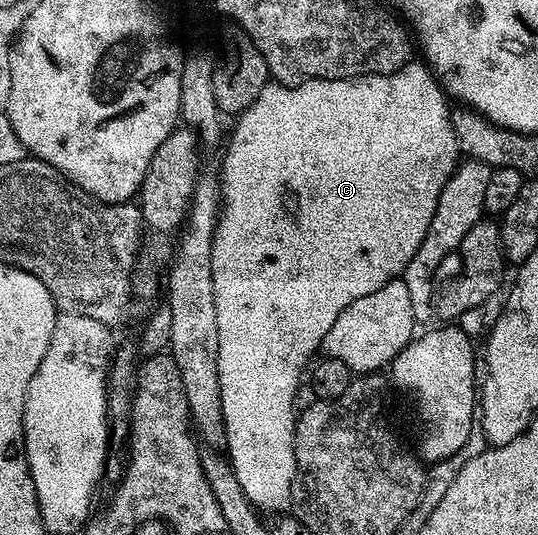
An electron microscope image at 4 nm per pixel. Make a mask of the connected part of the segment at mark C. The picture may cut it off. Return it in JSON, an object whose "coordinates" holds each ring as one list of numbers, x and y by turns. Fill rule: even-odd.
{"coordinates":[[411,62,400,70,383,76,355,76,352,80,306,80,293,86,268,82,264,90,256,94,256,102,252,102,252,106,237,117,238,125,230,136,230,145,227,146,226,157,222,160,222,211,212,242,212,286,216,298,218,335,216,366,220,384,220,410,226,431,224,452,229,464,234,467,240,490,244,490,250,503,263,513,281,513,290,502,296,470,294,399,298,396,298,383,301,380,303,383,304,373,315,359,314,351,317,353,321,349,322,340,328,330,332,330,332,322,336,322,339,314,352,302,356,302,356,298,364,298,364,294,372,294,372,290,380,290,380,286,384,286,389,280,401,277,408,262,412,262,412,254,420,250,424,234,428,234,440,190,460,163,456,134,450,121,452,114,446,103,448,98,429,67,422,62]]}

